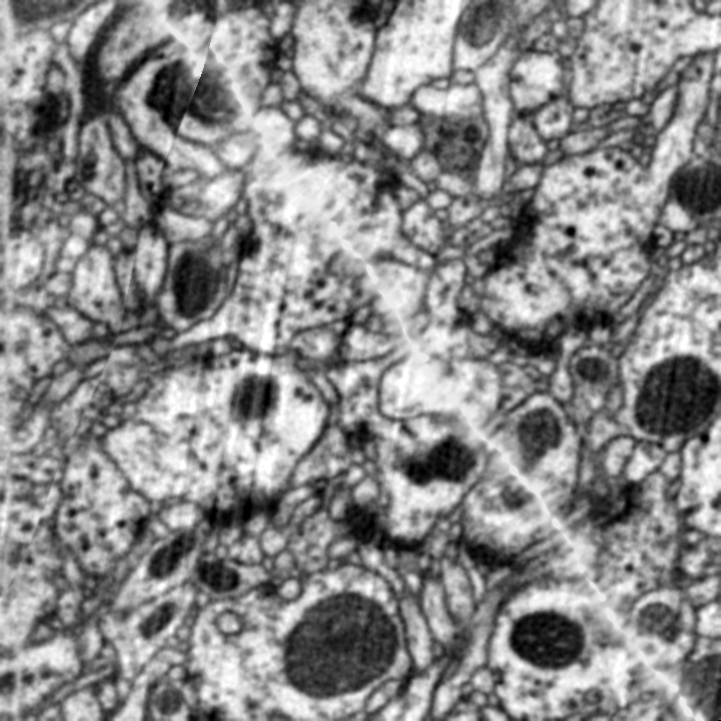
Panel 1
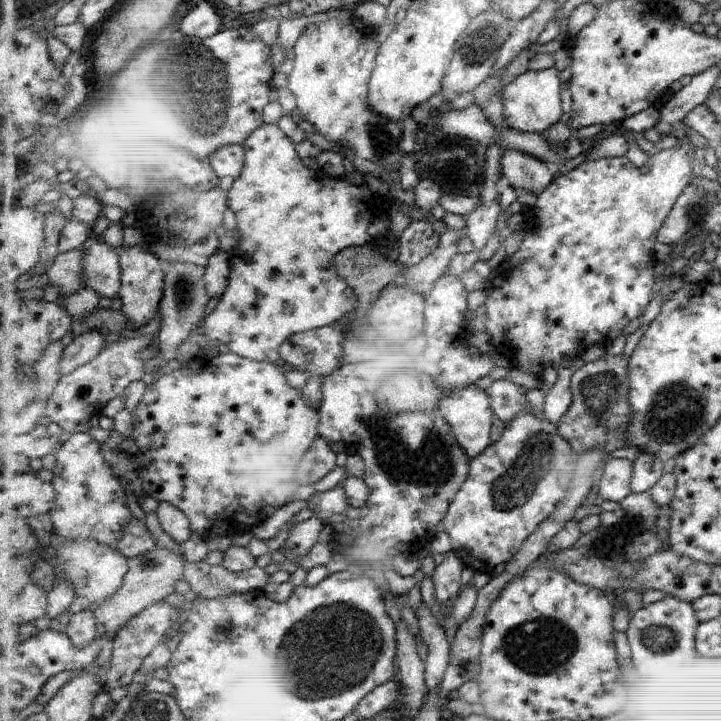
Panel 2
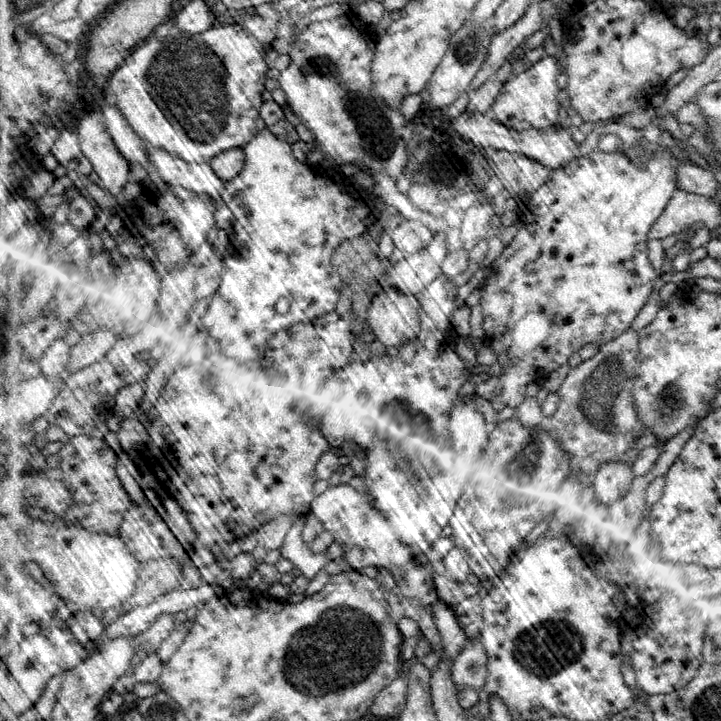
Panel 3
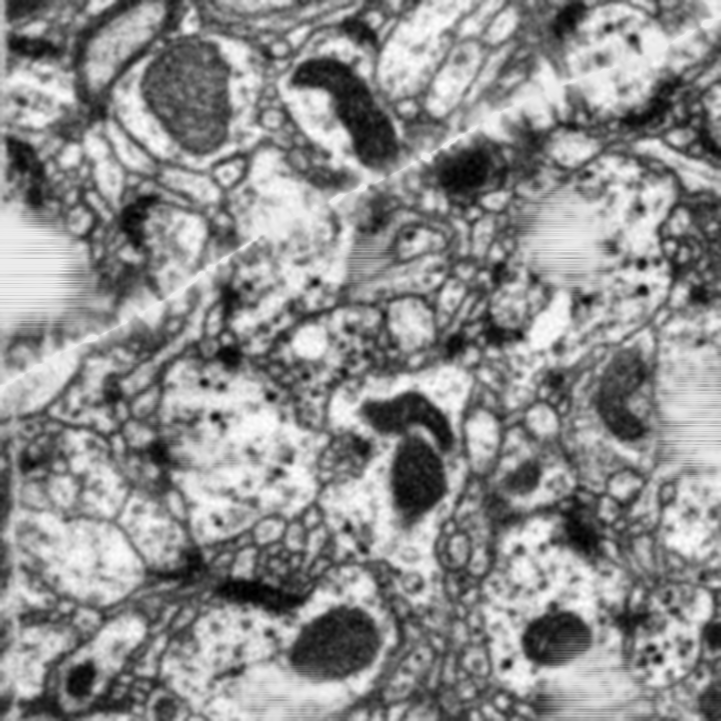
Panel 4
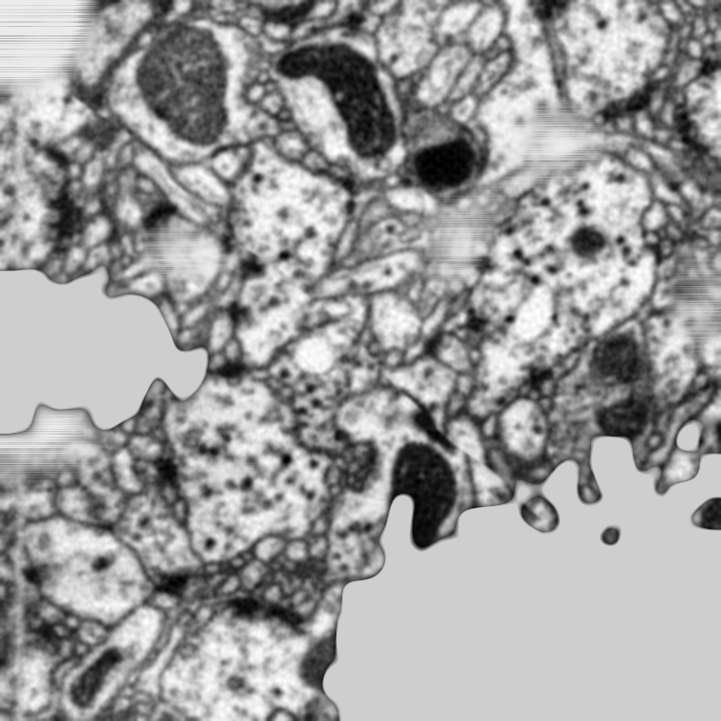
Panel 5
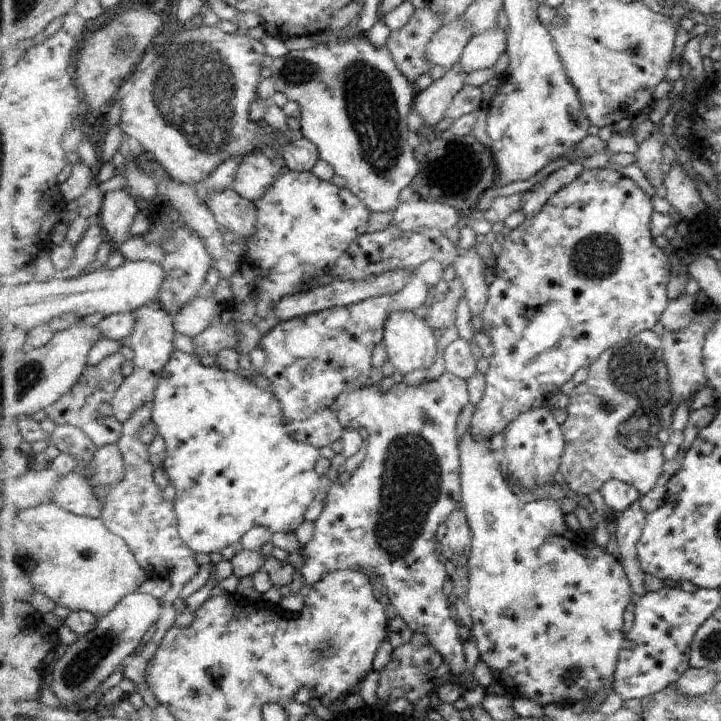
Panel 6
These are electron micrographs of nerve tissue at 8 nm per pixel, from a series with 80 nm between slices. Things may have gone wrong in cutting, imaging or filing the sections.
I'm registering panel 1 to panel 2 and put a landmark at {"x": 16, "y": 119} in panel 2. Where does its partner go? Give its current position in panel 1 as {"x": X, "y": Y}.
{"x": 15, "y": 137}

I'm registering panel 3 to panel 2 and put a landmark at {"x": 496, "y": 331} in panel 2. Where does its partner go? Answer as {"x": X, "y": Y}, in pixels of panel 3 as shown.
{"x": 491, "y": 328}

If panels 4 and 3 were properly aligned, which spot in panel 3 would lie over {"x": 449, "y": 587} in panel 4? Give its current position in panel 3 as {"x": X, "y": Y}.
{"x": 447, "y": 594}

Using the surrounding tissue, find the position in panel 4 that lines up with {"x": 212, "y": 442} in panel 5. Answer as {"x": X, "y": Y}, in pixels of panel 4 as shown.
{"x": 208, "y": 428}

